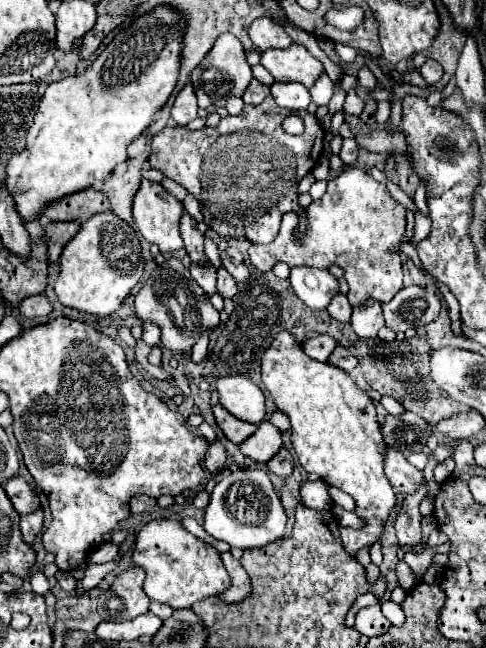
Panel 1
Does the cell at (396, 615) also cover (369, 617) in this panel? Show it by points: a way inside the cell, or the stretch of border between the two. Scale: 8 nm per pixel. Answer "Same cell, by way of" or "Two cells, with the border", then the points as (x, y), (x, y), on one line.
Two cells, with the border (381, 603), (382, 614), (384, 614), (384, 616), (393, 625)

